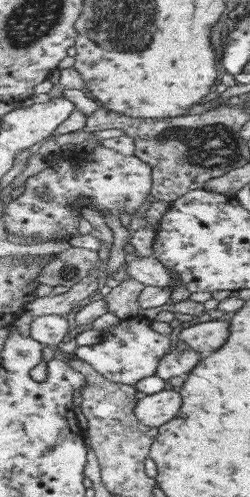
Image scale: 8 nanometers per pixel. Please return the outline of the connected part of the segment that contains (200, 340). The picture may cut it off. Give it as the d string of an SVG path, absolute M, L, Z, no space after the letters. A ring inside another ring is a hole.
M209 321L182 329L179 340L189 344L199 353L209 354L225 346L232 335L232 325L227 321Z

